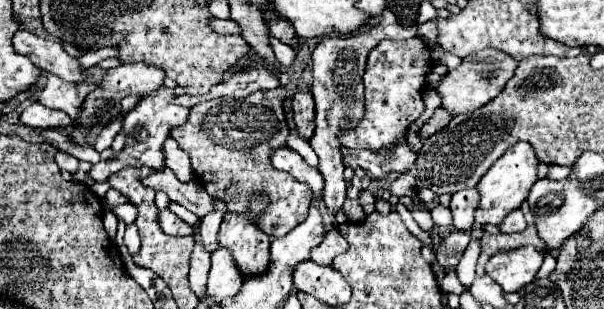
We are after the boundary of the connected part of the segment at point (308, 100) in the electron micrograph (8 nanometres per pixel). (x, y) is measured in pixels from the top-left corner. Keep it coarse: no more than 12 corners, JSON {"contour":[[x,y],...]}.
{"contour":[[309,92],[293,96],[299,136],[315,130],[315,104]]}

